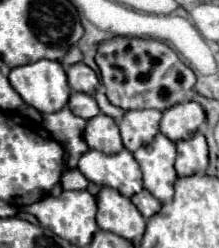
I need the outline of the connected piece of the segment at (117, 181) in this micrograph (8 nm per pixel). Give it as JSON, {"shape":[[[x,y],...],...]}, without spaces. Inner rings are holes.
{"shape":[[[90,149],[80,157],[78,169],[94,185],[112,187],[124,197],[132,197],[144,189],[140,167],[126,149],[118,155],[106,155]]]}

